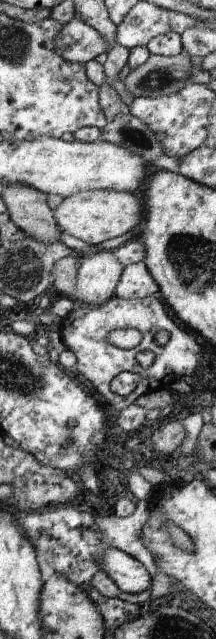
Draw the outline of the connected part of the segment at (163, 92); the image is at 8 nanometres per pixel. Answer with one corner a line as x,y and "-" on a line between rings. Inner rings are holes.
185,50
177,56
151,55
149,60
131,70
124,80
135,97
157,98
181,92
190,82
191,58

